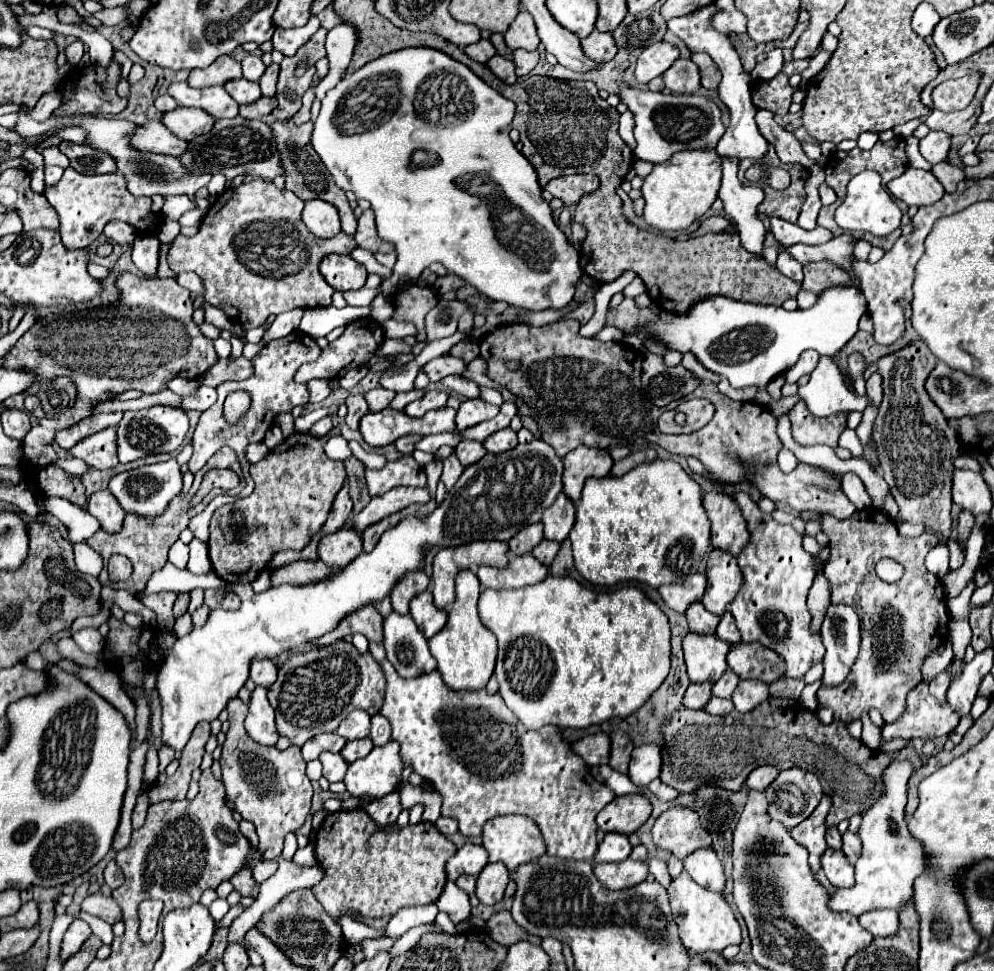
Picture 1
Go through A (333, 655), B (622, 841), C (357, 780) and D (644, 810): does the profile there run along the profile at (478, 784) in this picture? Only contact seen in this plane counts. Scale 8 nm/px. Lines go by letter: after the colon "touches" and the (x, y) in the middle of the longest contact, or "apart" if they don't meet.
A: touches (385, 686)
B: touches (595, 850)
C: touches (399, 750)
D: touches (602, 809)

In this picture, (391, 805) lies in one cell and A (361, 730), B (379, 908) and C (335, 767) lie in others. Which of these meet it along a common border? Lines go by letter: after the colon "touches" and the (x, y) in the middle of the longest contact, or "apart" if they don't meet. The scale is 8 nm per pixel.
A: apart
B: touches (374, 820)
C: apart

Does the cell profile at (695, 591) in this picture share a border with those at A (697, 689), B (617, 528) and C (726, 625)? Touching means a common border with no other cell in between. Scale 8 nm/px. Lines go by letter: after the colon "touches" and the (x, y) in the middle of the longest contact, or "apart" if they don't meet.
A: apart
B: touches (680, 582)
C: apart

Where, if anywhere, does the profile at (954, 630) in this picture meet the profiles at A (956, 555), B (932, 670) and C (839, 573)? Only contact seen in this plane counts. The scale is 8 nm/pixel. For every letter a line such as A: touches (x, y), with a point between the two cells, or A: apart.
A: apart
B: touches (952, 647)
C: touches (947, 629)

